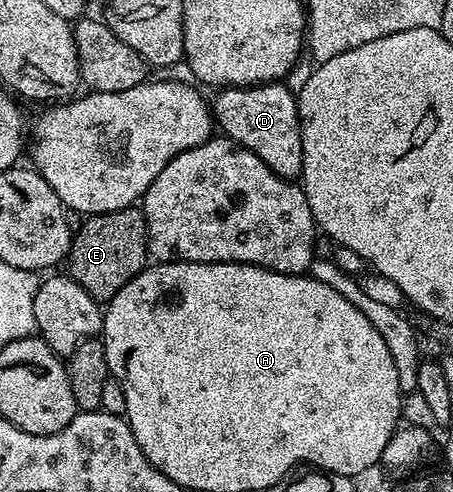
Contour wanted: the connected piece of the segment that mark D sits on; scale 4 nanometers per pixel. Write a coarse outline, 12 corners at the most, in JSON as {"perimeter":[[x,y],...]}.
{"perimeter":[[283,82],[227,86],[222,135],[282,180],[303,175],[299,105]]}

